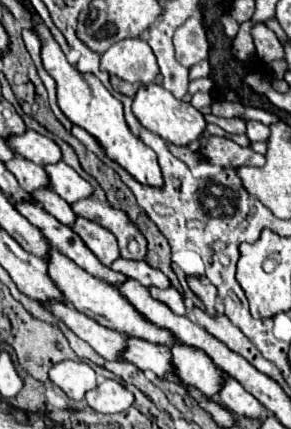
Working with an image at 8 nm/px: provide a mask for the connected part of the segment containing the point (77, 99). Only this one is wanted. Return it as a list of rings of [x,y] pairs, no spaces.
[[[35,16],[35,32],[41,38],[41,58],[45,70],[55,78],[57,82],[57,98],[59,98],[59,108],[61,112],[75,124],[87,130],[99,146],[105,150],[107,158],[117,162],[121,168],[125,168],[139,184],[145,186],[163,186],[163,174],[157,162],[157,156],[151,148],[147,148],[137,136],[131,134],[125,116],[123,116],[123,104],[111,96],[111,92],[93,76],[93,74],[81,74],[75,66],[71,66],[65,60],[65,54],[61,52],[59,44],[51,38],[51,32],[41,24],[41,20]]]

